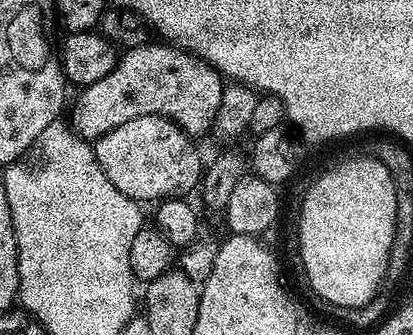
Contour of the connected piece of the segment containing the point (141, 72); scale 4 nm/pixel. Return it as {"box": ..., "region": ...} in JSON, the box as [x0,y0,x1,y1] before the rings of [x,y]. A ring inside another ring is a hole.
{"box":[73,42,223,141],"region":[[[165,42],[142,43],[121,53],[114,69],[100,82],[92,82],[81,89],[74,104],[73,131],[82,139],[95,141],[99,136],[124,126],[132,118],[163,116],[173,124],[179,124],[191,137],[201,132],[209,133],[220,107],[223,77],[212,65]]]}

